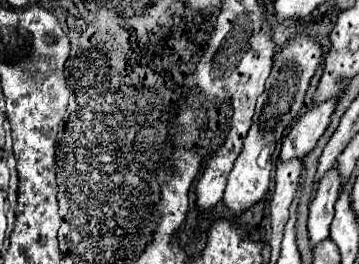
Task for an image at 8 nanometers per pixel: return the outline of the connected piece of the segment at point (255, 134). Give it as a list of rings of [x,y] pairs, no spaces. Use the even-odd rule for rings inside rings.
[[[305,34],[295,36],[281,52],[279,58],[273,62],[273,70],[267,78],[265,92],[257,100],[257,110],[253,116],[253,124],[243,140],[243,150],[235,160],[231,174],[227,176],[227,188],[223,194],[223,204],[233,212],[241,214],[253,204],[257,204],[269,186],[269,176],[273,168],[273,152],[277,142],[285,136],[293,120],[297,118],[299,110],[303,108],[303,98],[309,88],[309,80],[317,72],[321,60],[321,46],[309,40]]]

